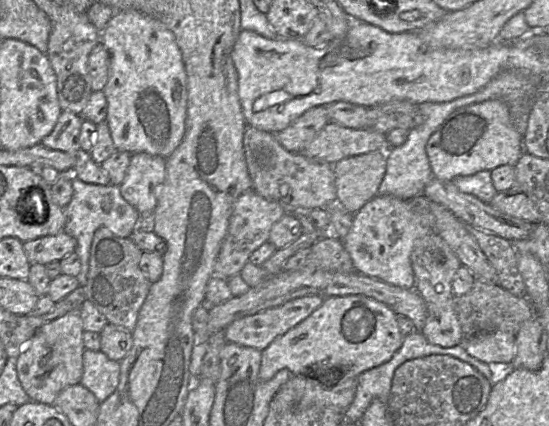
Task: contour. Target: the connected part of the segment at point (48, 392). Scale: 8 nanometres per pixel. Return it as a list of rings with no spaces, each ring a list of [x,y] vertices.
[[[69,312],[41,326],[17,358],[18,380],[33,402],[53,405],[64,388],[80,384],[83,374],[83,322],[79,312]]]

